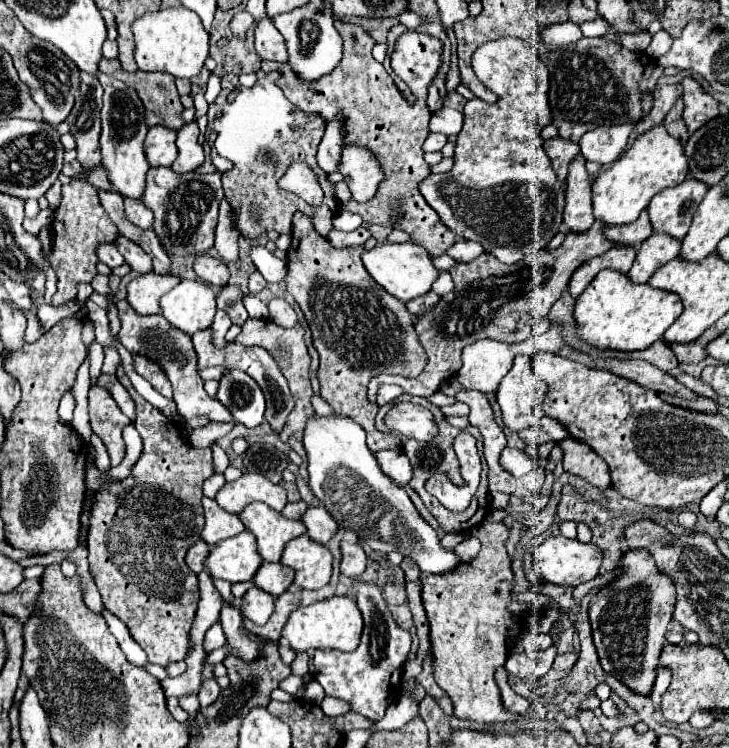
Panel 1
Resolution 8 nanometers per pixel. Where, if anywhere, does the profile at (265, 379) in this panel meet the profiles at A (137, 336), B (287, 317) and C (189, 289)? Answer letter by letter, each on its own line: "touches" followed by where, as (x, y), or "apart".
A: touches (195, 354)
B: apart
C: touches (200, 331)

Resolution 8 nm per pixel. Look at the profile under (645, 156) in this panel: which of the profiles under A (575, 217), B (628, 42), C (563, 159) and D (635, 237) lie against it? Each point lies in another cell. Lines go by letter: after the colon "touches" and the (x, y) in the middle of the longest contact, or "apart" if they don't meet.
A: touches (591, 201)
B: apart
C: apart
D: touches (625, 224)

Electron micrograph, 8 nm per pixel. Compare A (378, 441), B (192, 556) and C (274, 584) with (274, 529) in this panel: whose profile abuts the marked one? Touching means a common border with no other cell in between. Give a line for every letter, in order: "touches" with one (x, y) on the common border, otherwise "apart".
A: apart
B: apart
C: touches (271, 562)

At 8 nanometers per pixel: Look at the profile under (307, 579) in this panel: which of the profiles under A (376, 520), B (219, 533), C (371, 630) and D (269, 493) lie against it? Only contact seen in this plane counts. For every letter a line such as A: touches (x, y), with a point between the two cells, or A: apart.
A: apart
B: apart
C: apart
D: apart

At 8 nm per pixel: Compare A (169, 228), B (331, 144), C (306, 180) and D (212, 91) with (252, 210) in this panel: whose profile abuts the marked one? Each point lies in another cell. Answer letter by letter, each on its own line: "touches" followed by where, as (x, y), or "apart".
A: touches (225, 170)
B: touches (317, 150)
C: touches (314, 174)
D: touches (218, 93)

